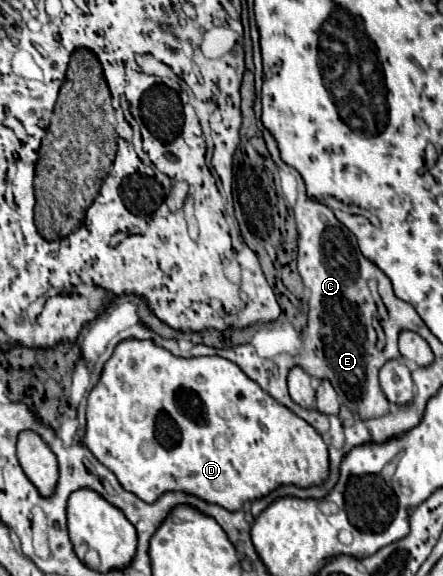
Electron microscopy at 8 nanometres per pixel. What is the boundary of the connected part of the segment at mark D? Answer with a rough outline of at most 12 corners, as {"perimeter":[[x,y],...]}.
{"perimeter":[[124,341],[84,443],[144,503],[322,485],[322,437],[222,357]]}

